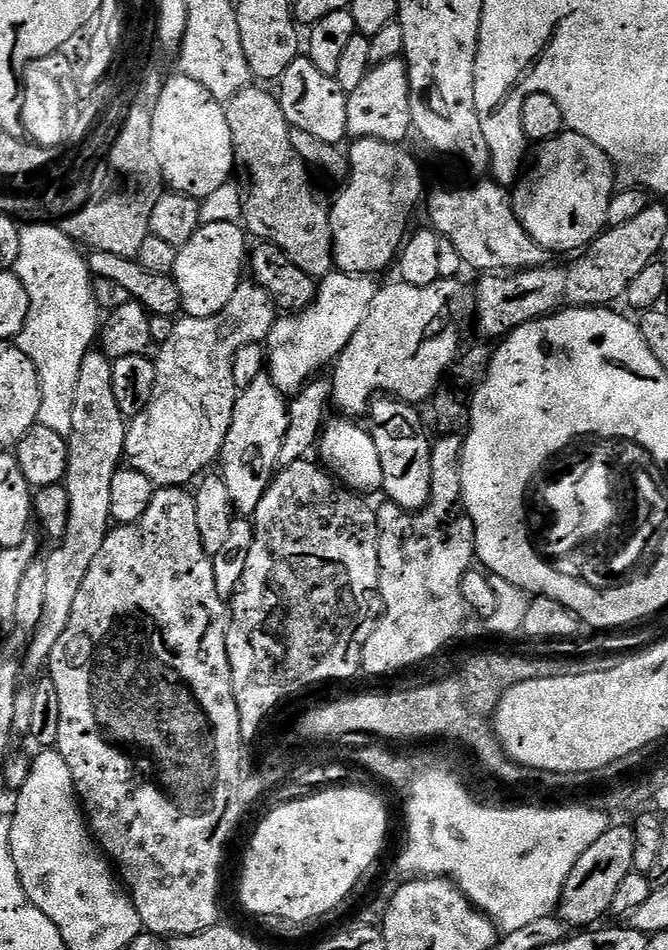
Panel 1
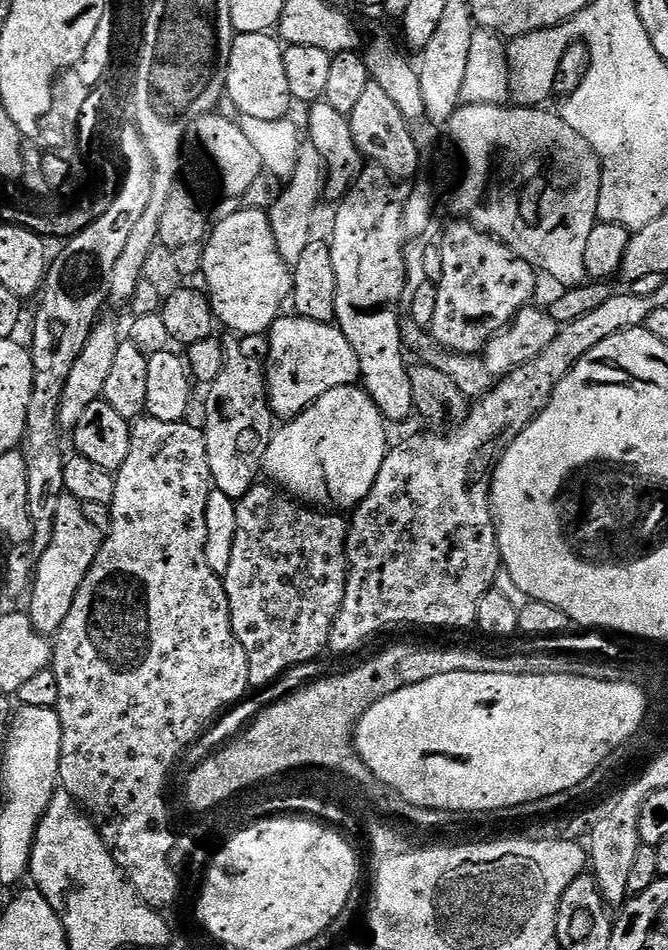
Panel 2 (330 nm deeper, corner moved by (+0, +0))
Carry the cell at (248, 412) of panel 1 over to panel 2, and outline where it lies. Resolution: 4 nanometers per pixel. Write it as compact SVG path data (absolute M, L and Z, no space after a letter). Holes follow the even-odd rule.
M282 314L268 329L267 340L268 361L263 361L262 371L264 383L268 386L268 406L277 421L287 422L301 416L315 400L322 398L322 394L335 388L355 385L360 379L358 356L354 354L350 342L346 342L346 334L342 334L342 330L335 323L323 324L305 316Z

